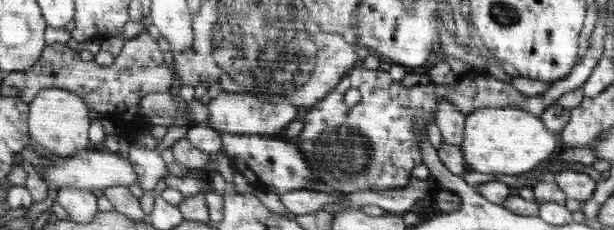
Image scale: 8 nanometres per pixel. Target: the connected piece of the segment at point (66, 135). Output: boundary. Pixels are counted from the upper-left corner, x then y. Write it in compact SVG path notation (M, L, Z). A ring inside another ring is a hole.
M60 88L42 89L29 103L30 105L30 137L34 143L42 145L58 156L69 156L78 150L88 147L88 105L84 99Z

